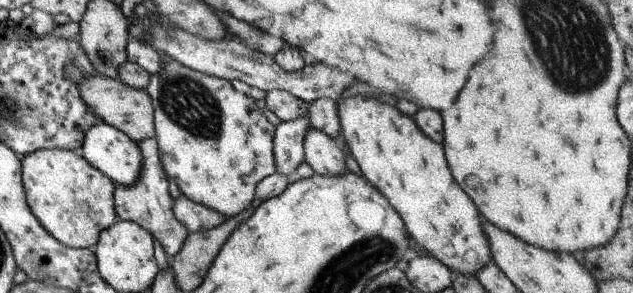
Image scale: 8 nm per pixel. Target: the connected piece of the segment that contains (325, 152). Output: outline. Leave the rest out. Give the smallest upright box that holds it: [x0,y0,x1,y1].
[302,128,348,176]

